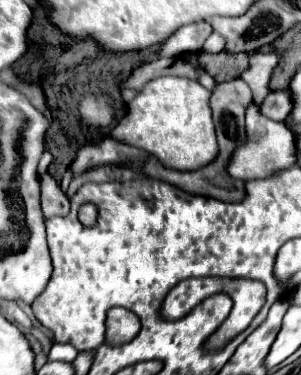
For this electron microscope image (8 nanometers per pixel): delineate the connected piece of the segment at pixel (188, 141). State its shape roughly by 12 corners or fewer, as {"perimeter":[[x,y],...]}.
{"perimeter":[[148,82],[110,132],[168,168],[216,158],[210,90]]}

